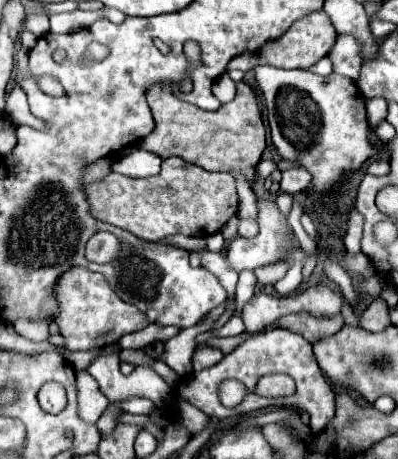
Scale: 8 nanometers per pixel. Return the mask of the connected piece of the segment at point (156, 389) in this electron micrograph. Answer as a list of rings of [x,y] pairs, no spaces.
[[[119,353],[95,359],[87,371],[97,379],[101,391],[111,403],[145,397],[151,399],[156,407],[163,408],[173,395],[173,389],[167,387],[167,383],[151,367],[135,367],[135,371],[125,377],[119,371]]]

